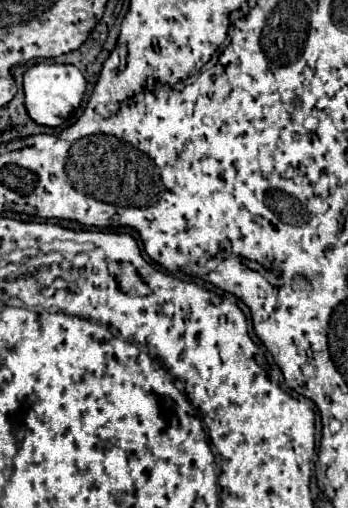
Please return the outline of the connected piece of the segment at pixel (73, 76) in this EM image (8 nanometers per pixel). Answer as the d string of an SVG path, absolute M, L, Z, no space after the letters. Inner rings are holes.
M39 62L33 64L25 72L23 80L23 92L25 92L25 108L29 116L43 126L61 126L73 110L79 108L83 94L85 94L85 76L81 74L79 68L71 64L49 64L49 62Z

